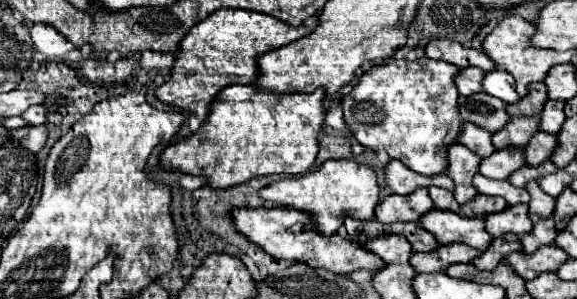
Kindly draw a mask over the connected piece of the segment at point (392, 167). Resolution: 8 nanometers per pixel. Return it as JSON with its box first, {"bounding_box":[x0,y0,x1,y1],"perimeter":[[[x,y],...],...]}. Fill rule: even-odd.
{"bounding_box":[386,160,454,194],"perimeter":[[[390,160],[386,166],[386,180],[394,194],[408,194],[418,188],[428,188],[428,186],[440,186],[446,190],[454,190],[454,180],[448,174],[438,174],[438,176],[422,176],[404,166],[398,160]]]}

